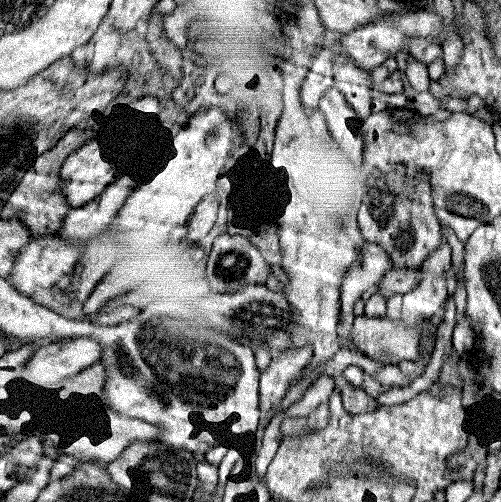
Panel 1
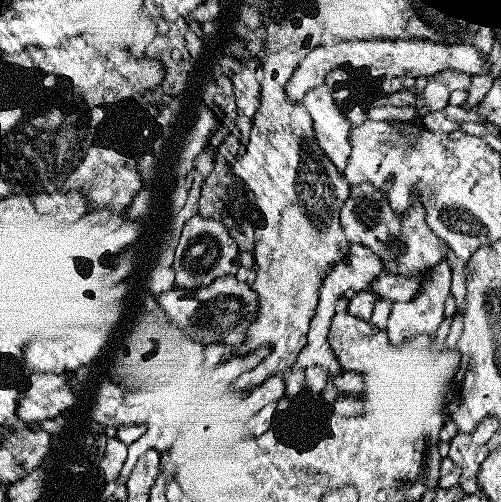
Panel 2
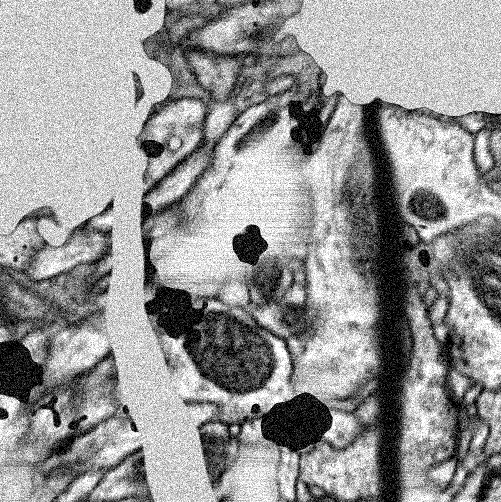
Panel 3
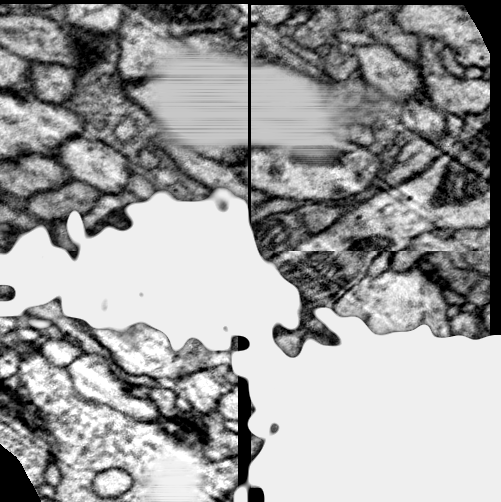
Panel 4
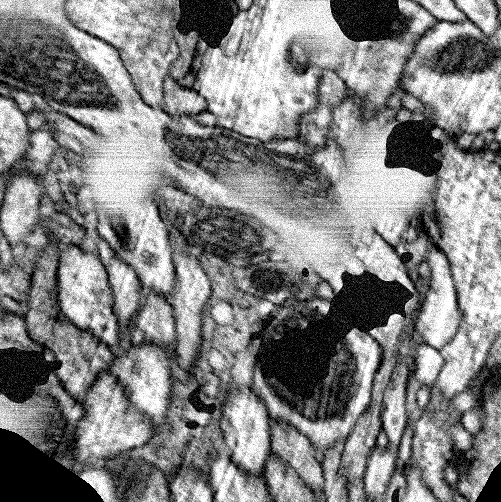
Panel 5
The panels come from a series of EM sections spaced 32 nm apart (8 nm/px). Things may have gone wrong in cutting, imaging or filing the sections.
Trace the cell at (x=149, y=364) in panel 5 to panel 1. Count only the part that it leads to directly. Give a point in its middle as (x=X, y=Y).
(x=46, y=260)

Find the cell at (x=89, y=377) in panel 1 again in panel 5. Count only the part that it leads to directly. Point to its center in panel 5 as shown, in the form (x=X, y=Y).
(x=293, y=446)

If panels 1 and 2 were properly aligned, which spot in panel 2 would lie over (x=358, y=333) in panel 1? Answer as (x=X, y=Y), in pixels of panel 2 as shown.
(x=335, y=329)

